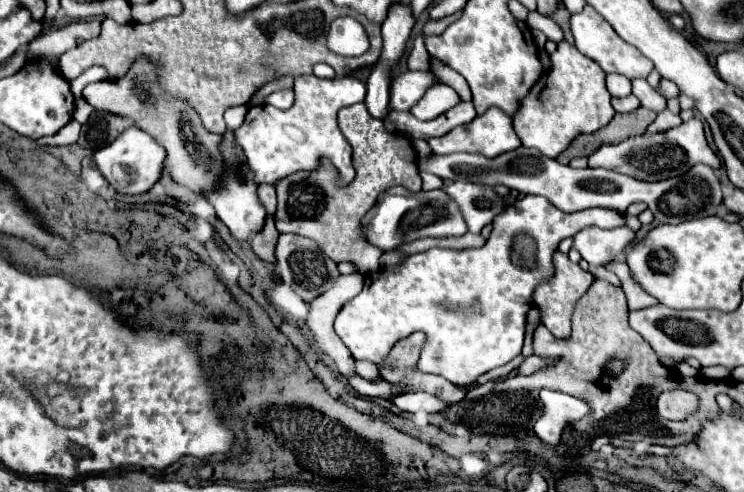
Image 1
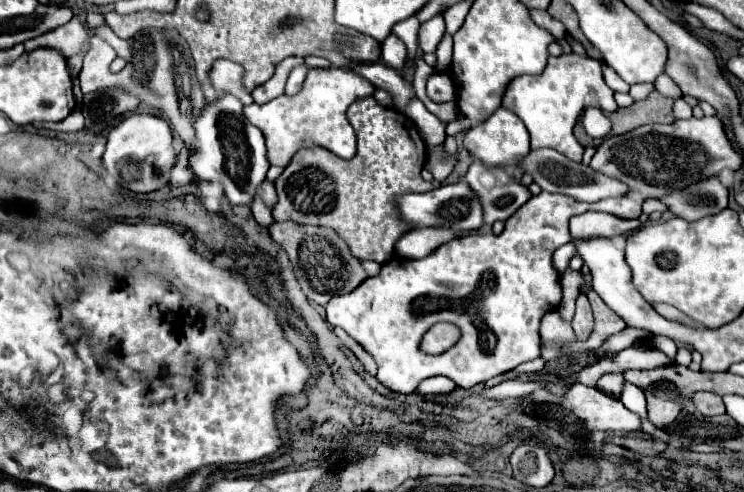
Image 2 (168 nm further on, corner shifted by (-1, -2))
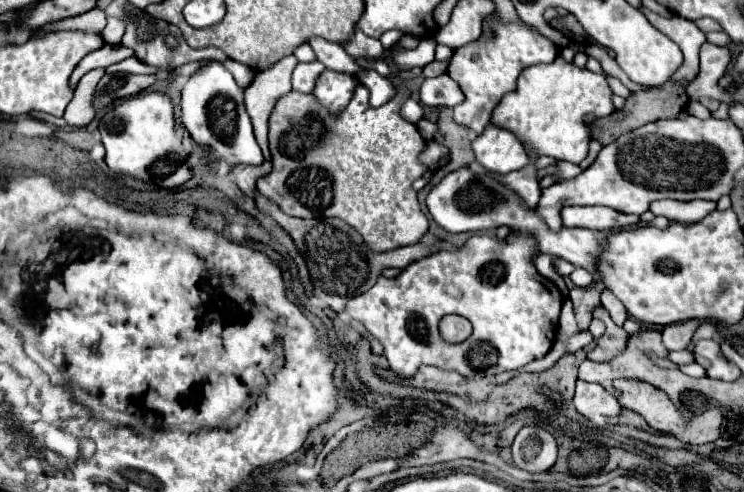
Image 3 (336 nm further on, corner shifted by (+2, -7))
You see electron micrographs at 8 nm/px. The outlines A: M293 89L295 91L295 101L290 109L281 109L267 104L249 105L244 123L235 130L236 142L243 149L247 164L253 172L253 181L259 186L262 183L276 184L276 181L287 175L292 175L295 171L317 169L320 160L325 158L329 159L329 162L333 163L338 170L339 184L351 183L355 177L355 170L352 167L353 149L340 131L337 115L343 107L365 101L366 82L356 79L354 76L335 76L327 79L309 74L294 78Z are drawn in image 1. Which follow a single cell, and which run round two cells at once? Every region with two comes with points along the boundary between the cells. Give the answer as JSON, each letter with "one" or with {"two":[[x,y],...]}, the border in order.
{"A":"one"}

